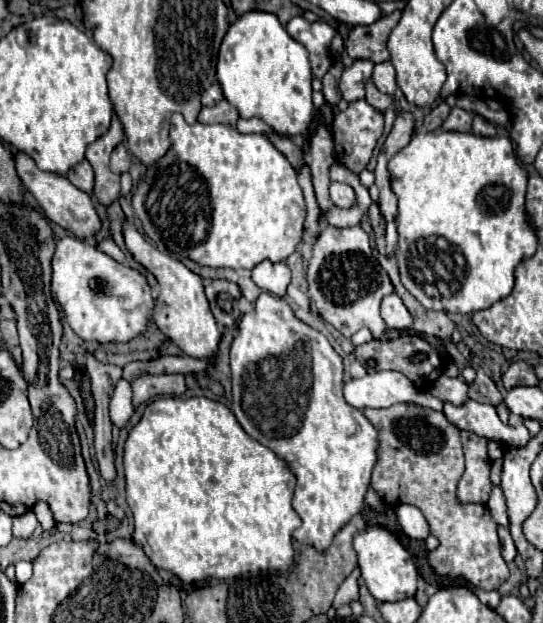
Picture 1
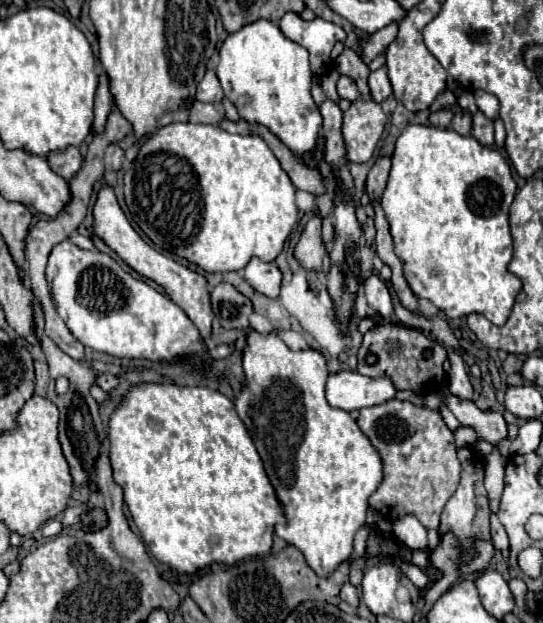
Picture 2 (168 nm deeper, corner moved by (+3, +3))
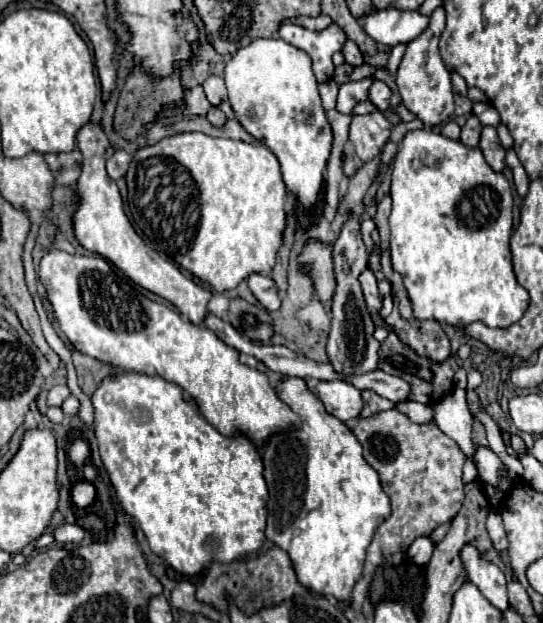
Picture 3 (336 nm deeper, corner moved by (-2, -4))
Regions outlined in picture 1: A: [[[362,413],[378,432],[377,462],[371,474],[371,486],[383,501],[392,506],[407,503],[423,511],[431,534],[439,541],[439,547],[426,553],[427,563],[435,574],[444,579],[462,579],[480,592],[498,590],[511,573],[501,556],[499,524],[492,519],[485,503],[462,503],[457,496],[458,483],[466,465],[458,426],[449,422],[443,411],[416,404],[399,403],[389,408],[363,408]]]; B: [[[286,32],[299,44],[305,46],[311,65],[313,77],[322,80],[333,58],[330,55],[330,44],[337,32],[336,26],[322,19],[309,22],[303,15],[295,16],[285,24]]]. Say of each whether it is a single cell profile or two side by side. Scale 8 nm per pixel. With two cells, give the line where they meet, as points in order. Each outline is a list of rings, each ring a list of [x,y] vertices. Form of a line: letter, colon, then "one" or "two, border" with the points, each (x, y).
A: one
B: one

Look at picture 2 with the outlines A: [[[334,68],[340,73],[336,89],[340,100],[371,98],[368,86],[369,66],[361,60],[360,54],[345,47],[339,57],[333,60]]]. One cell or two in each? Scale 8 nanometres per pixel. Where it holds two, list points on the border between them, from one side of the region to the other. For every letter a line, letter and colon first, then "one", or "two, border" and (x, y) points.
A: two, border (340, 75), (349, 76), (354, 81), (360, 97)

